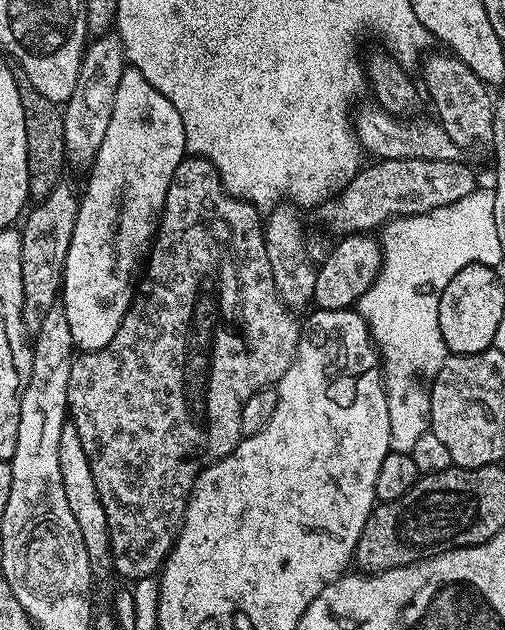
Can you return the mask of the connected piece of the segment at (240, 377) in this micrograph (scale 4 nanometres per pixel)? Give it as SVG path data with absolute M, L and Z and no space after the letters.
M189 155L182 159L175 169L175 177L171 177L165 209L159 216L159 226L139 279L139 290L129 304L129 312L121 319L115 337L111 337L111 341L107 341L103 349L78 354L71 365L68 418L79 429L79 441L83 441L87 461L91 461L91 477L95 477L95 489L99 489L99 497L107 513L113 569L118 576L122 575L129 579L128 581L136 581L156 576L160 572L166 557L169 556L169 550L177 540L177 534L181 531L181 524L185 522L189 495L193 492L201 470L231 454L243 438L239 429L239 417L243 414L243 405L247 405L247 397L264 387L273 387L281 380L283 373L287 373L297 352L297 343L301 339L302 324L299 319L297 323L293 315L296 314L278 297L275 277L271 277L271 261L267 261L262 212L252 203L245 199L236 199L225 190L211 161L200 159L198 155Z

